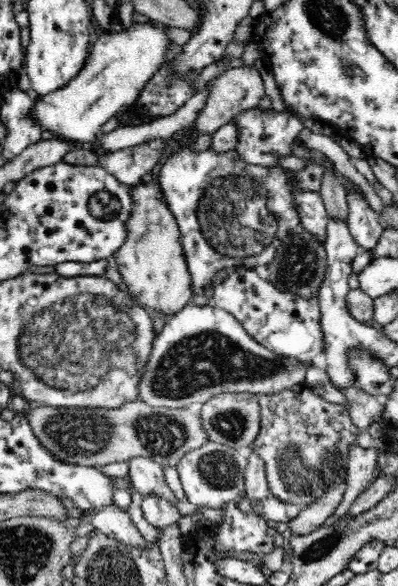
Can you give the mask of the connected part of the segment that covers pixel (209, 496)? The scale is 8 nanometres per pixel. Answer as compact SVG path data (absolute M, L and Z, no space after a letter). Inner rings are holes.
M207 441L203 447L190 451L180 459L176 469L187 500L196 506L223 509L230 501L237 501L244 489L246 461L251 448L233 449L214 441Z

